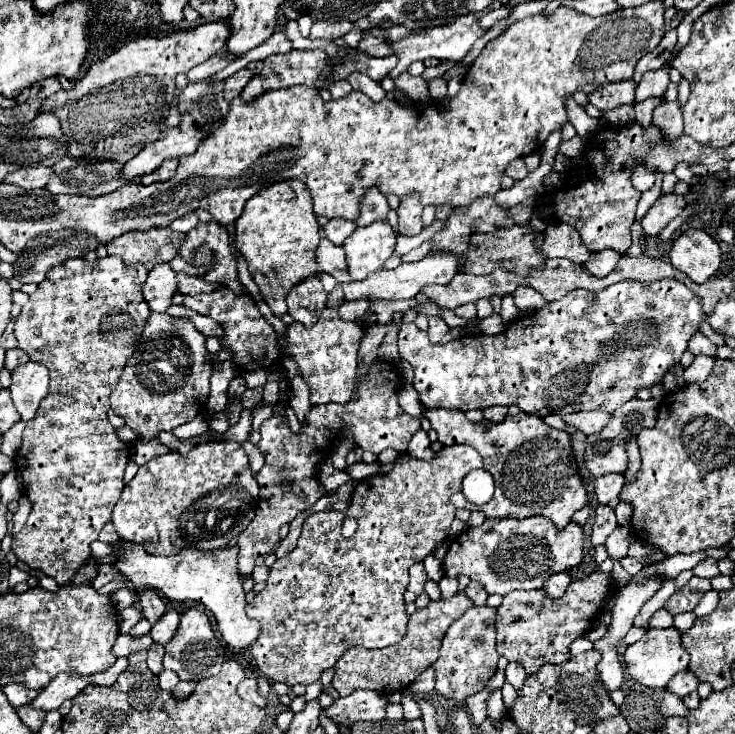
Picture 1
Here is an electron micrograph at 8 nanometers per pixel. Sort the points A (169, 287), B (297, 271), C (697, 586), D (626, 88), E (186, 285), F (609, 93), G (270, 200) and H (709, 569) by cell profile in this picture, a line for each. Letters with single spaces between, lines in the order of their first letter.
A
B G
C
D F
E
H

